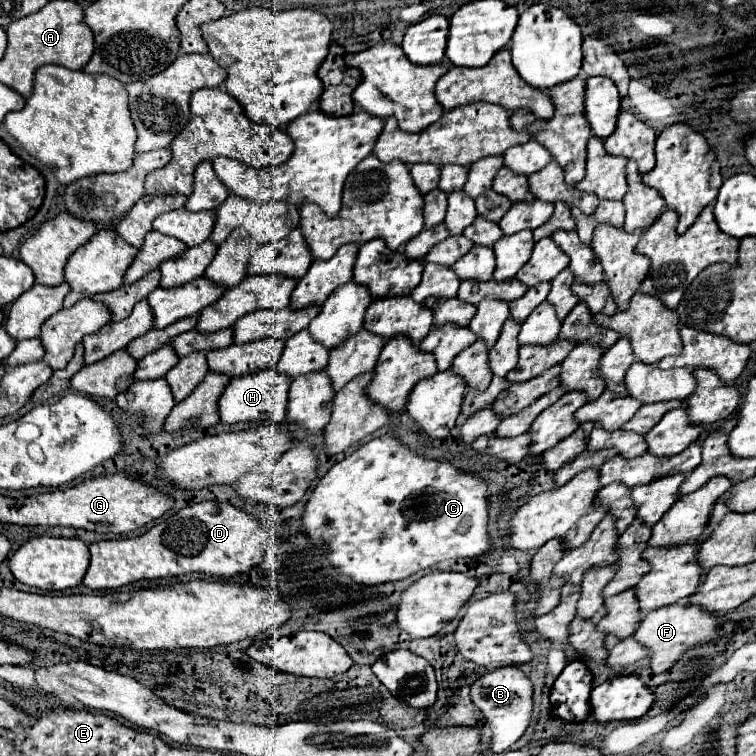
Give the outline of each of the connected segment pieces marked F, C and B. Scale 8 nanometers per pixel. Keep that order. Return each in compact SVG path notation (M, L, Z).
M675 603L675 605L669 605L669 609L657 609L657 611L649 613L649 615L639 623L637 631L633 633L633 639L635 639L637 643L641 643L643 647L647 647L649 659L651 659L651 673L653 673L653 675L659 675L659 673L667 671L667 669L681 657L681 653L683 653L685 649L695 647L695 645L705 643L705 641L711 641L711 639L717 635L717 633L715 633L717 625L719 625L719 619L717 619L713 613L709 613L709 611L705 611L705 609L697 607L697 605L679 605L679 603Z
M383 435L361 445L319 479L305 503L301 531L313 543L327 545L325 559L335 571L351 577L357 585L381 585L405 579L445 559L483 555L489 549L487 495L481 479L449 463L423 459L393 435Z
M499 667L473 681L471 701L483 713L485 725L491 729L491 741L489 741L491 753L507 751L525 733L531 721L531 705L533 705L531 695L533 695L533 685L517 667Z

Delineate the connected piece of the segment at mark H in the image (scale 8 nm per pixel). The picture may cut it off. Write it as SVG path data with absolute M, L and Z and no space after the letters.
M261 369L253 375L231 379L219 399L221 423L251 423L267 417L277 417L277 423L281 423L285 419L285 401L289 385L291 385L289 377L281 377L277 369Z

